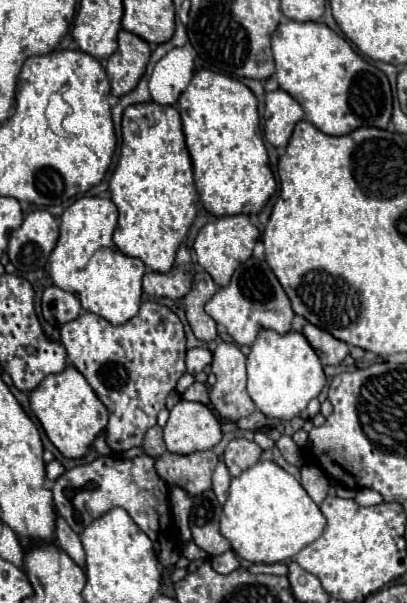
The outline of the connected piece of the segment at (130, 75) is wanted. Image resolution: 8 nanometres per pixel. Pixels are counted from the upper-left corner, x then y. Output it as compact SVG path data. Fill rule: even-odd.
M125 29L119 31L119 47L107 59L105 65L105 71L111 81L111 93L115 97L121 97L131 89L135 89L141 75L145 73L149 55L151 55L151 47L145 39Z

